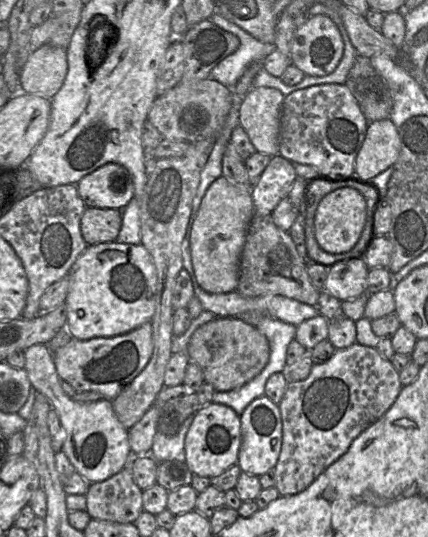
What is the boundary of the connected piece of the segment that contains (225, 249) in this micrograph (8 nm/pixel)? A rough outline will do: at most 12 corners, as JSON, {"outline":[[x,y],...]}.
{"outline":[[208,187],[190,235],[205,292],[237,290],[250,189]]}

